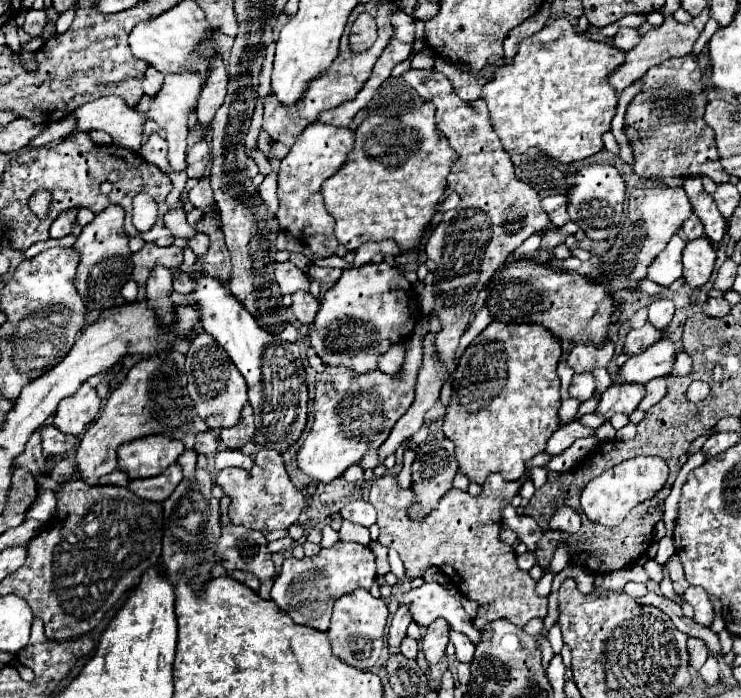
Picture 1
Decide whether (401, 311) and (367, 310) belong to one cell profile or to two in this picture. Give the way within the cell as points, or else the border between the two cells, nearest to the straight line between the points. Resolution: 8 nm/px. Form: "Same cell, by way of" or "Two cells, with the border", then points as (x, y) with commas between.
Same cell, by way of (400, 312)

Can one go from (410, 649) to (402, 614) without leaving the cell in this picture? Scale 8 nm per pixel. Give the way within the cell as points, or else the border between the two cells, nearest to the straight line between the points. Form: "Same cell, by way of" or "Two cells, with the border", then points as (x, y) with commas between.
Two cells, with the border (400, 653), (400, 645), (408, 635)

